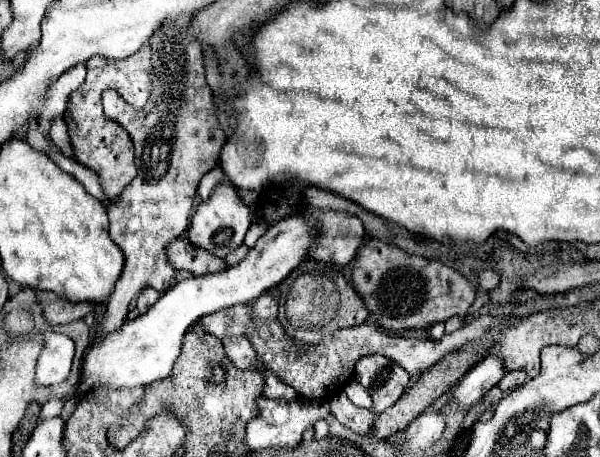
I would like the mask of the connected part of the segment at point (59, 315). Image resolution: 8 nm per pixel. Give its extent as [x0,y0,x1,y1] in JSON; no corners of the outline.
[34,289,92,325]

